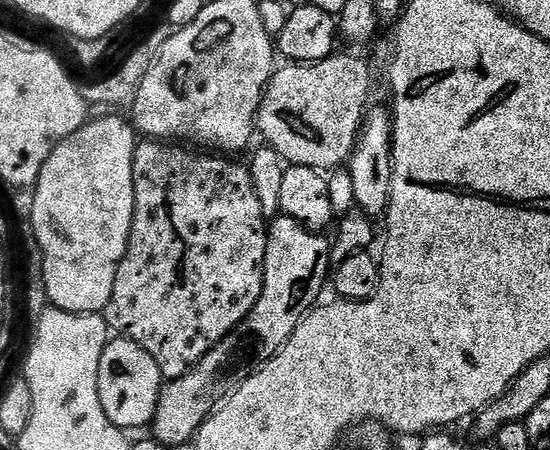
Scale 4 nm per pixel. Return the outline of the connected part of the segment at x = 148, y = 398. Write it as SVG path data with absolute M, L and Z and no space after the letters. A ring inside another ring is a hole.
M123 338L109 339L102 350L102 362L98 362L98 402L106 410L106 418L114 426L125 430L147 429L158 410L160 389L165 383L164 375L158 370L158 362L138 346L138 342Z

